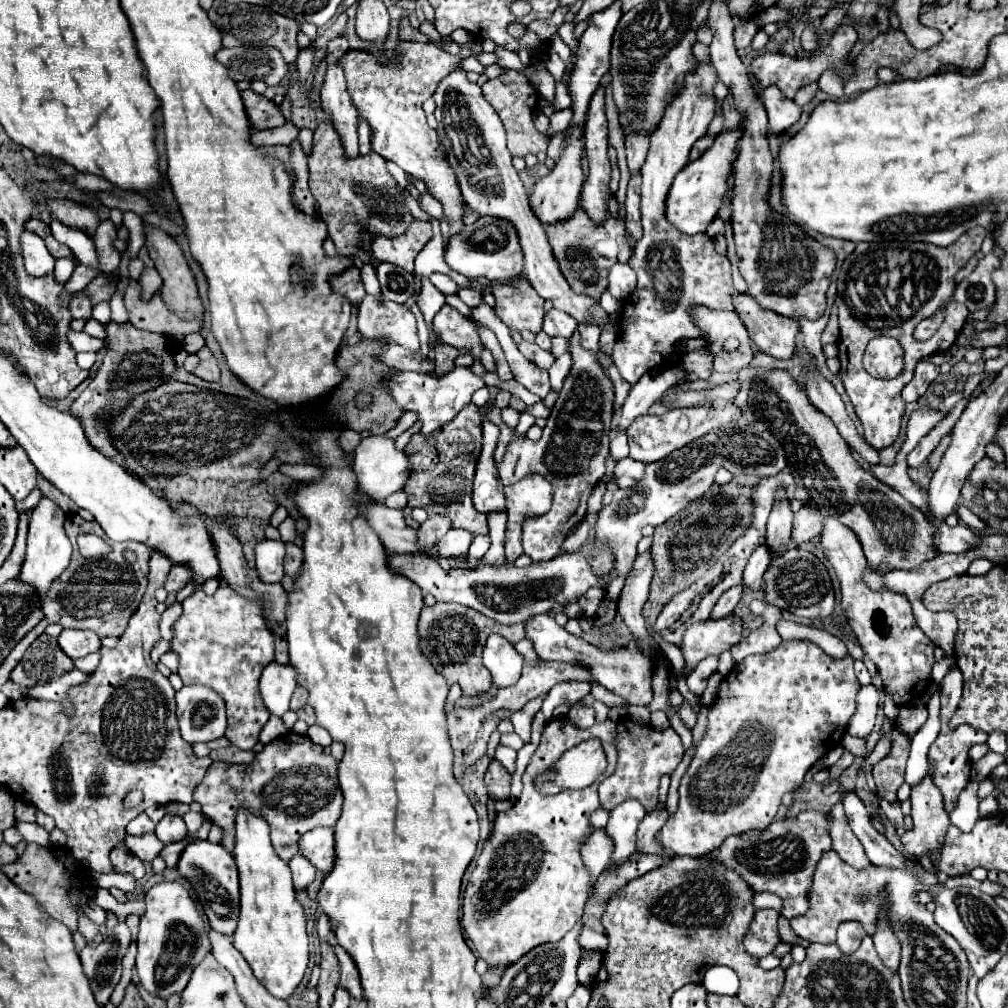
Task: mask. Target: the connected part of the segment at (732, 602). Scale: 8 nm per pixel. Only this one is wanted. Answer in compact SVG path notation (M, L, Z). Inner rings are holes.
M741 582L739 586L735 586L735 588L729 588L727 592L723 592L723 594L721 594L721 598L717 600L717 604L715 604L715 608L713 608L711 616L713 616L713 618L729 616L729 614L735 610L735 606L739 604L739 600L741 600L741 594L743 594L743 588L745 588L745 584Z

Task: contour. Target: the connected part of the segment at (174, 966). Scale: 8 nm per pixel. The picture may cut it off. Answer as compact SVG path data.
M177 880L155 884L145 894L145 904L147 912L141 918L137 938L137 972L149 994L169 998L185 988L193 968L207 956L207 952L211 952L211 944L205 922L199 916L189 890Z

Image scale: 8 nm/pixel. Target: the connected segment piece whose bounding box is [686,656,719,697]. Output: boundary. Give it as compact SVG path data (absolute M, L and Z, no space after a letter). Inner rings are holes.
M719 656L705 658L686 678L689 690L696 694L696 696L700 697L705 691L709 676L717 669L718 660Z

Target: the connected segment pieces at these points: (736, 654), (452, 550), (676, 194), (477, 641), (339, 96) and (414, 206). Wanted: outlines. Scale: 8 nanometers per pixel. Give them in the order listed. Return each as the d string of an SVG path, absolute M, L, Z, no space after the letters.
M763 622L763 626L755 632L751 632L745 640L741 640L737 646L731 648L733 660L741 662L743 658L751 656L751 654L765 654L771 652L773 648L777 648L781 644L781 636L775 630L775 624L767 624Z
M451 528L451 530L437 542L437 548L439 548L439 554L441 554L441 556L457 556L457 554L467 554L471 542L473 542L473 534L469 534L467 530Z
M741 126L733 130L723 130L701 158L689 162L675 176L675 182L667 196L667 220L673 222L683 234L705 232L707 226L715 220L717 212L723 208L727 196L727 180L737 160L737 140L741 138L741 134L743 134Z
M437 602L435 606L423 606L421 610L421 618L419 618L421 652L429 658L435 672L441 672L441 676L445 676L449 686L451 684L461 686L463 696L485 694L491 688L491 676L481 660L487 636L491 634L499 634L507 638L511 644L525 638L523 624L503 626L497 624L495 620L489 620L487 616L481 616L481 612L473 612L473 608L461 608L461 604Z
M339 36L329 40L327 44L327 72L323 76L321 86L321 108L329 114L337 130L341 132L341 140L345 142L345 156L359 156L357 152L357 108L347 92L347 80L339 66L339 58L349 52L347 38Z
M405 192L407 196L407 204L409 204L409 208L411 208L411 212L413 212L413 216L417 218L417 220L425 220L425 222L431 222L431 216L429 214L425 214L421 208L419 208L419 204L417 204L417 200L409 194L409 192Z

